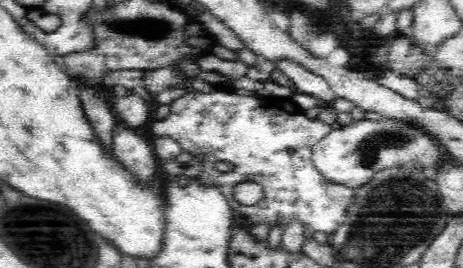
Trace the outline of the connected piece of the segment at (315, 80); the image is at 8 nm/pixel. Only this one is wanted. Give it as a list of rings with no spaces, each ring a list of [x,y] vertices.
[[[288,58],[276,60],[275,64],[276,69],[280,69],[284,75],[289,77],[296,92],[313,95],[317,99],[325,101],[327,105],[330,105],[333,99],[337,97],[330,84],[322,76],[313,74],[304,66]]]

